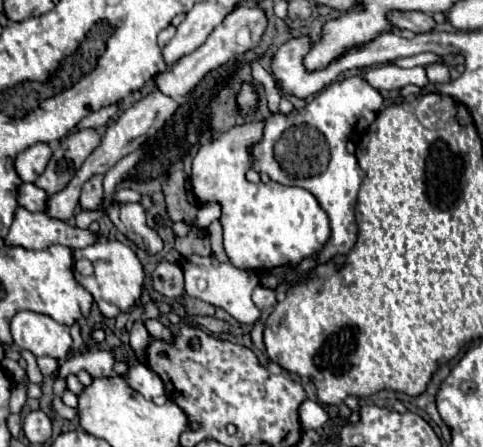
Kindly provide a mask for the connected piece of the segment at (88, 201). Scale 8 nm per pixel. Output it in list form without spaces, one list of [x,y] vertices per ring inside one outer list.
[[[93,176],[91,180],[87,180],[87,184],[83,184],[81,200],[79,200],[79,206],[83,210],[101,208],[101,204],[103,204],[103,178],[105,176]]]

